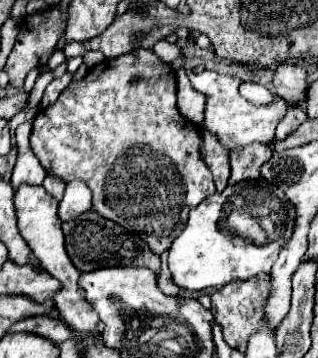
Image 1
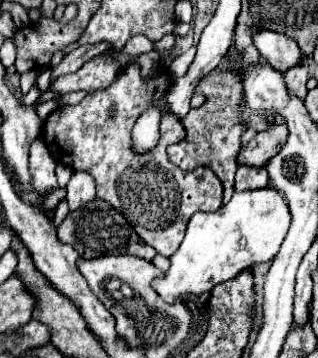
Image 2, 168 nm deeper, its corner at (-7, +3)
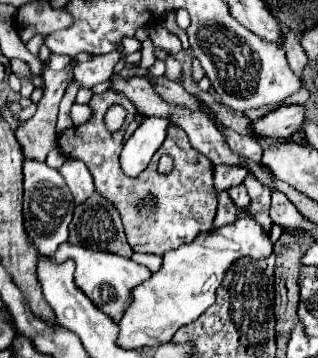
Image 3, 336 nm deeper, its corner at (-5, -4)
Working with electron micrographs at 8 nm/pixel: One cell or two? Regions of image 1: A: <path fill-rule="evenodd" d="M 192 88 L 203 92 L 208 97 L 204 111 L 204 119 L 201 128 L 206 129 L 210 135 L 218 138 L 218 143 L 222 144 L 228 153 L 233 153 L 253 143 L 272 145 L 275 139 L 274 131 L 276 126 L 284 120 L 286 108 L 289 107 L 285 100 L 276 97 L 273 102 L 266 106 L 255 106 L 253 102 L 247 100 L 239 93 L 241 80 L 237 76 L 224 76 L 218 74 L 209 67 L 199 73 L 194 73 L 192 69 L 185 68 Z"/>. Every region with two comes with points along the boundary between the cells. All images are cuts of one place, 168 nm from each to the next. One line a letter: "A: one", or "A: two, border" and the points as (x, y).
A: one

